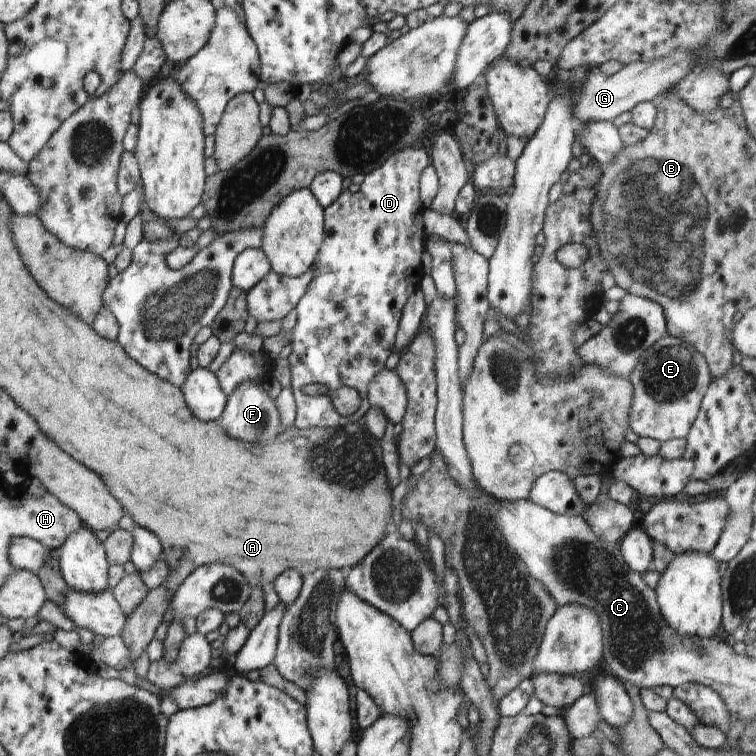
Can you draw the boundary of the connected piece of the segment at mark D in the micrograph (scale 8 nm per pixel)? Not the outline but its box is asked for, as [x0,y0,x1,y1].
[287,146,430,429]

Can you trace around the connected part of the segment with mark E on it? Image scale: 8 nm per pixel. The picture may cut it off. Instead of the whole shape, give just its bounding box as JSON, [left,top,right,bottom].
[628,332,713,443]

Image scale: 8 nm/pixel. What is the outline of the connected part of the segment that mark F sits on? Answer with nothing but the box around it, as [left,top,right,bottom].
[218,380,284,444]

